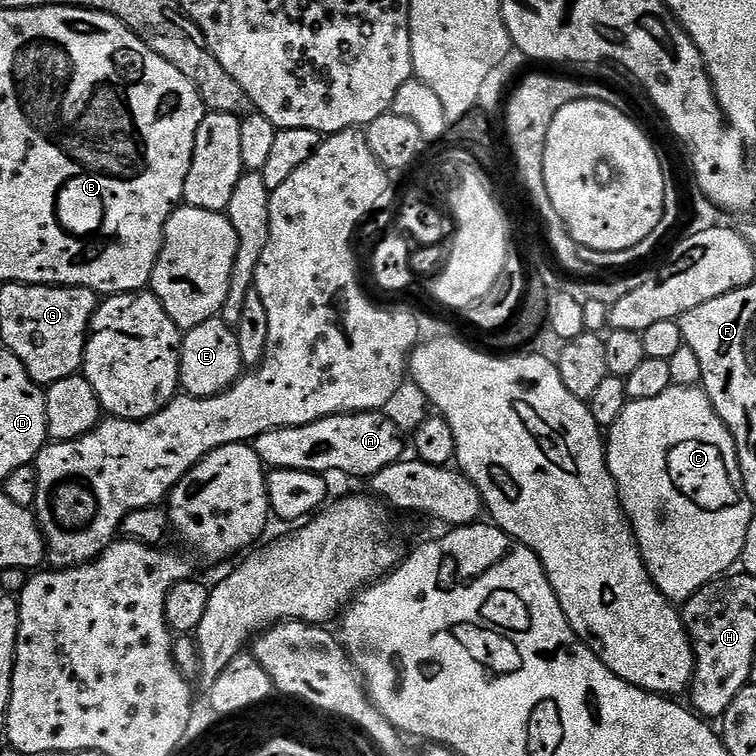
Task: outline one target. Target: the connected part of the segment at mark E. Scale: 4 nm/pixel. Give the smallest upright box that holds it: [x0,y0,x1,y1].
[180,318,245,398]

